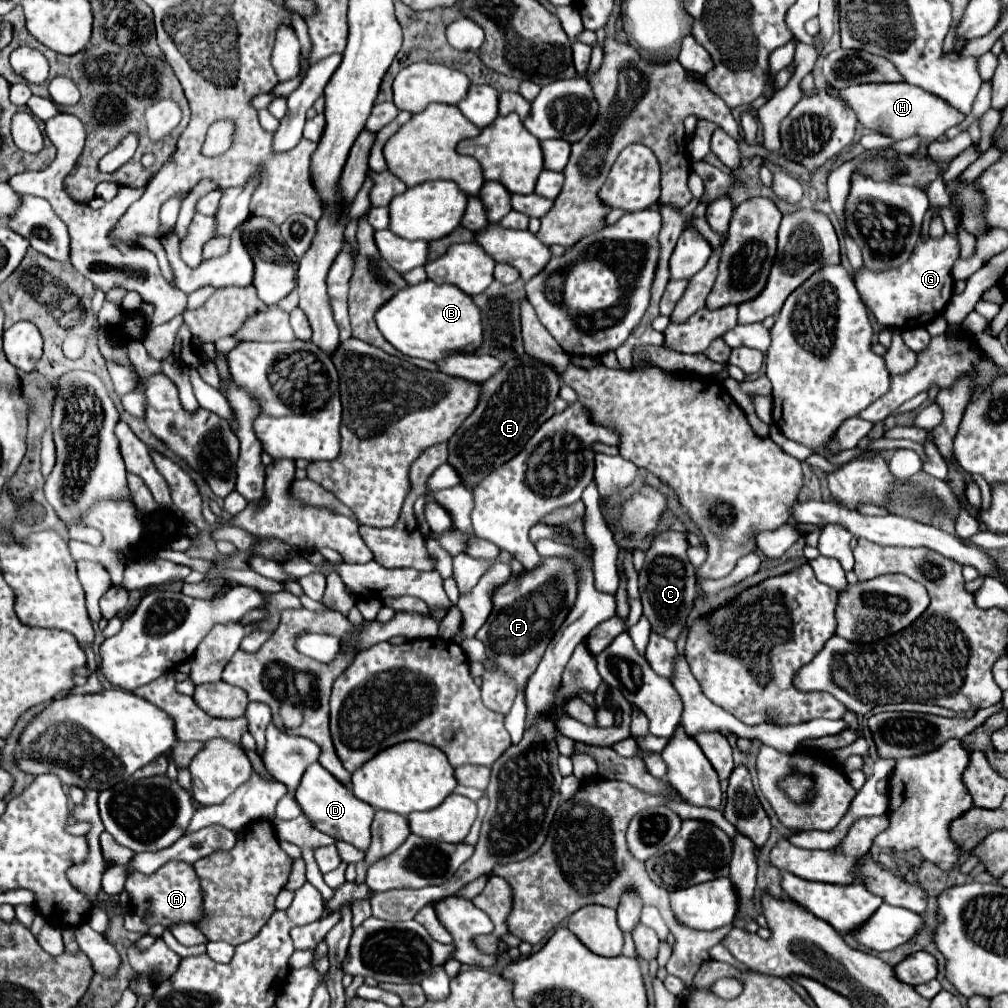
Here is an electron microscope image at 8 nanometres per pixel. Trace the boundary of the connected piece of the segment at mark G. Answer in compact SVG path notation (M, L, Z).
M945 233L945 237L939 241L919 241L911 259L903 263L899 269L891 269L887 273L871 273L863 267L859 273L855 273L855 285L863 303L881 325L897 329L925 327L931 319L943 313L947 301L953 297L951 267L957 261L957 257L959 241Z

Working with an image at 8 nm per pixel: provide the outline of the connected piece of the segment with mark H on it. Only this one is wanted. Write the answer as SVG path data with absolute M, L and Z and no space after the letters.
M865 83L865 85L851 85L847 89L827 89L827 93L841 97L847 105L851 105L857 113L857 119L881 135L893 137L893 139L907 139L907 137L921 137L925 139L925 147L917 147L913 151L913 157L925 157L927 145L935 141L939 135L943 135L949 127L961 123L965 119L963 113L959 113L955 107L951 107L945 99L923 91L915 85L907 83Z

